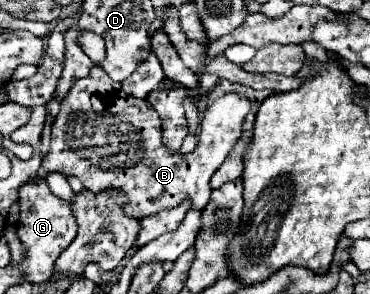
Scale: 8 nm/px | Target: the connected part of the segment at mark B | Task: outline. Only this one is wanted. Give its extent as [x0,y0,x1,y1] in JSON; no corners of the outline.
[37,66,249,218]

